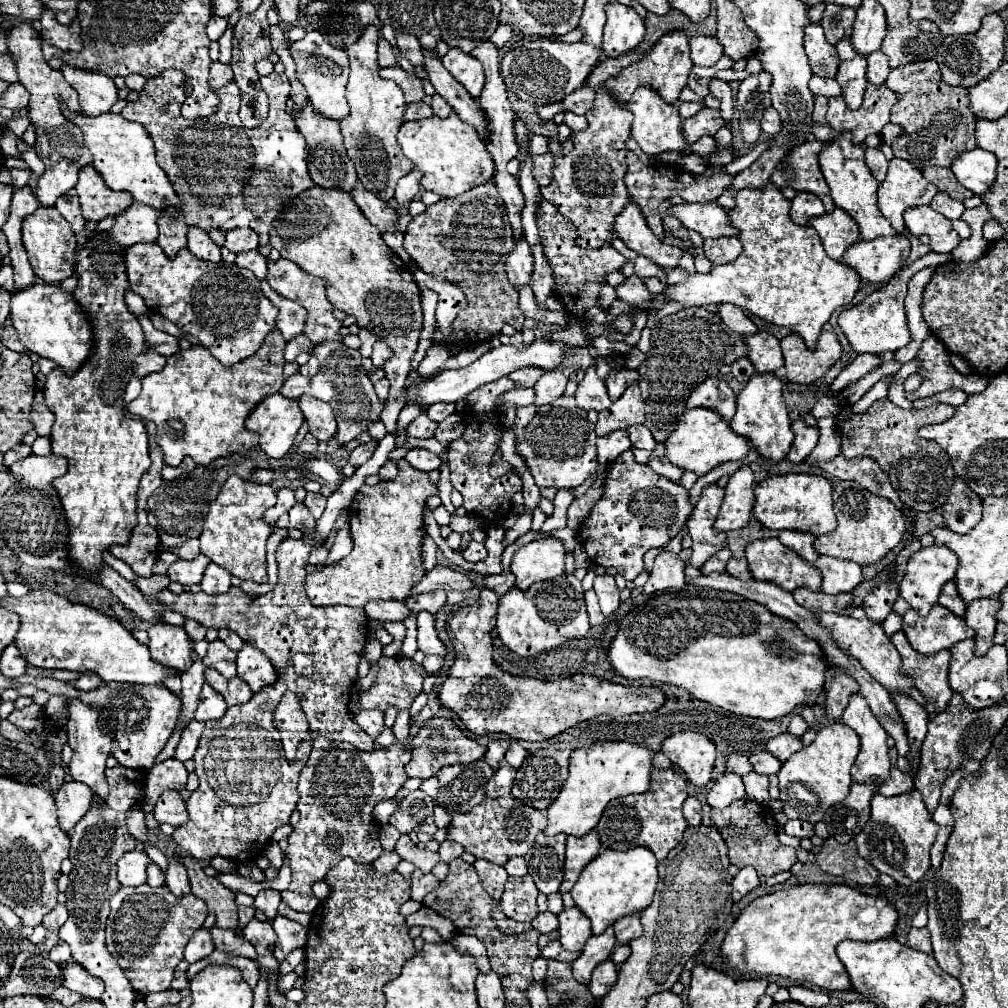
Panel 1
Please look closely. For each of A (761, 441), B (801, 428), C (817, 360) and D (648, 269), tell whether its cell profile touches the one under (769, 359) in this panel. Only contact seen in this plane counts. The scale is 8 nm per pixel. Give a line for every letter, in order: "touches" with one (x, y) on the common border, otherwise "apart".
A: touches (766, 372)
B: apart
C: touches (782, 355)
D: apart

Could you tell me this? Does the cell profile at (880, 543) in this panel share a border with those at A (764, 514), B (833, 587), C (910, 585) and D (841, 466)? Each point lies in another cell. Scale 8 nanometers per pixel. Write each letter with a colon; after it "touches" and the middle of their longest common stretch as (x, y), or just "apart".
A: touches (834, 513)
B: touches (843, 559)
C: apart
D: touches (872, 492)

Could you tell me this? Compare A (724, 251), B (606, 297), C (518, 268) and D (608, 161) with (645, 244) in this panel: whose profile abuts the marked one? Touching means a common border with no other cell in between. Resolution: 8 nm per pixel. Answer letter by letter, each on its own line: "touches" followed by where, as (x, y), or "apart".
A: apart
B: apart
C: apart
D: touches (619, 213)

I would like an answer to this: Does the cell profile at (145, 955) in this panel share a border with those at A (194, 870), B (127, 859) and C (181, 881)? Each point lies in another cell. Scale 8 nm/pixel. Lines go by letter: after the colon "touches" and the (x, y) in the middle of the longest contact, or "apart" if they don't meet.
A: touches (200, 899)
B: touches (133, 886)
C: touches (174, 894)

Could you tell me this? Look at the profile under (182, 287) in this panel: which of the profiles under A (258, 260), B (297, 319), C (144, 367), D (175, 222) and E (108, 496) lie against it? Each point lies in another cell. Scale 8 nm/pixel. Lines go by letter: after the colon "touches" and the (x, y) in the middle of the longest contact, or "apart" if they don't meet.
A: touches (249, 270)
B: touches (270, 301)
C: apart
D: touches (166, 254)
E: touches (126, 269)

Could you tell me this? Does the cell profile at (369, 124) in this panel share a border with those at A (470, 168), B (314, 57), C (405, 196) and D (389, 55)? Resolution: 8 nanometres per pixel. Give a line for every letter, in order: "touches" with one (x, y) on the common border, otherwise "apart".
A: touches (400, 146)
B: touches (347, 83)
C: touches (399, 179)
D: touches (377, 52)

